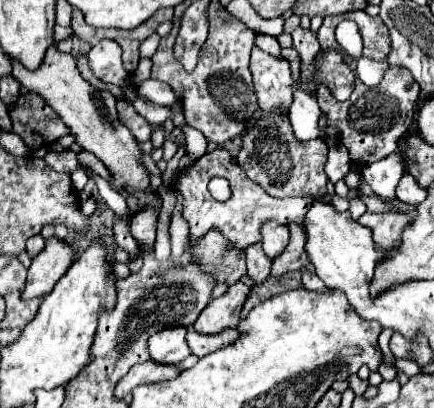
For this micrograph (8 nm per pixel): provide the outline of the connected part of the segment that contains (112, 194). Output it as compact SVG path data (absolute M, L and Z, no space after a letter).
M87 168L83 169L85 173L88 175L88 177L92 178L95 181L101 198L103 198L104 202L110 207L110 209L114 211L115 215L132 219L133 215L129 211L125 199L123 199L123 197L119 195L119 193L114 191L110 187L109 183L105 181L105 179L103 179L98 174L92 172Z

